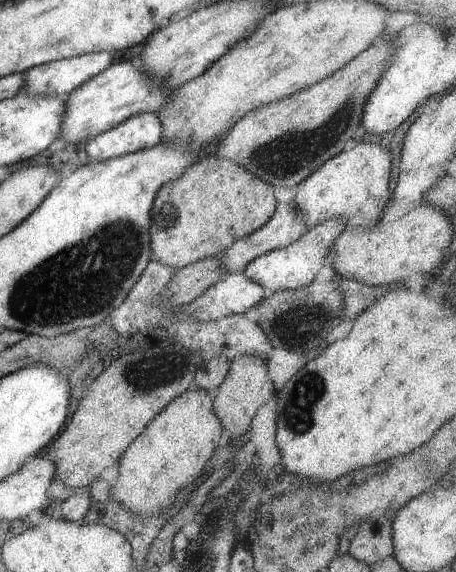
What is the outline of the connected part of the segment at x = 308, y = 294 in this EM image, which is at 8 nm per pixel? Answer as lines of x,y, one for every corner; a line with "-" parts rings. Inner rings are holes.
313,280
299,289
274,291
258,303
257,324
262,326
273,348
294,350
308,357
308,352
325,345
326,334
338,324
342,313
341,289
337,282

